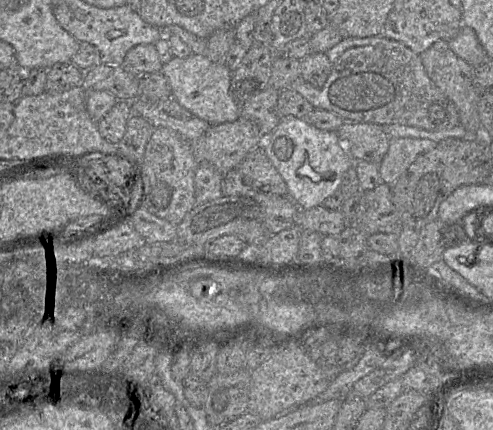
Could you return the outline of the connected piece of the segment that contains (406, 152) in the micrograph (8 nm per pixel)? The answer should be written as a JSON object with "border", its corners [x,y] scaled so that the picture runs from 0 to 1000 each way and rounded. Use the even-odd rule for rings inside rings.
{"border":[[[791,321],[787,351],[767,381],[775,426],[797,428],[850,360],[880,347],[884,337],[870,323]]]}

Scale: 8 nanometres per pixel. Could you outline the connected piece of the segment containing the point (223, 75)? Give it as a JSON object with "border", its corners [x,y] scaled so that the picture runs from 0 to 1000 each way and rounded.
{"border":[[[418,128],[351,133],[327,167],[341,184],[349,228],[394,270],[426,291],[477,284],[487,274],[487,244],[467,219],[469,165],[458,151],[432,147]]]}

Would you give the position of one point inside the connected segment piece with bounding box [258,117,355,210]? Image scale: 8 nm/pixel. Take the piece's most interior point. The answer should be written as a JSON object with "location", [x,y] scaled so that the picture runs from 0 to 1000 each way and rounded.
{"location":[631,374]}

